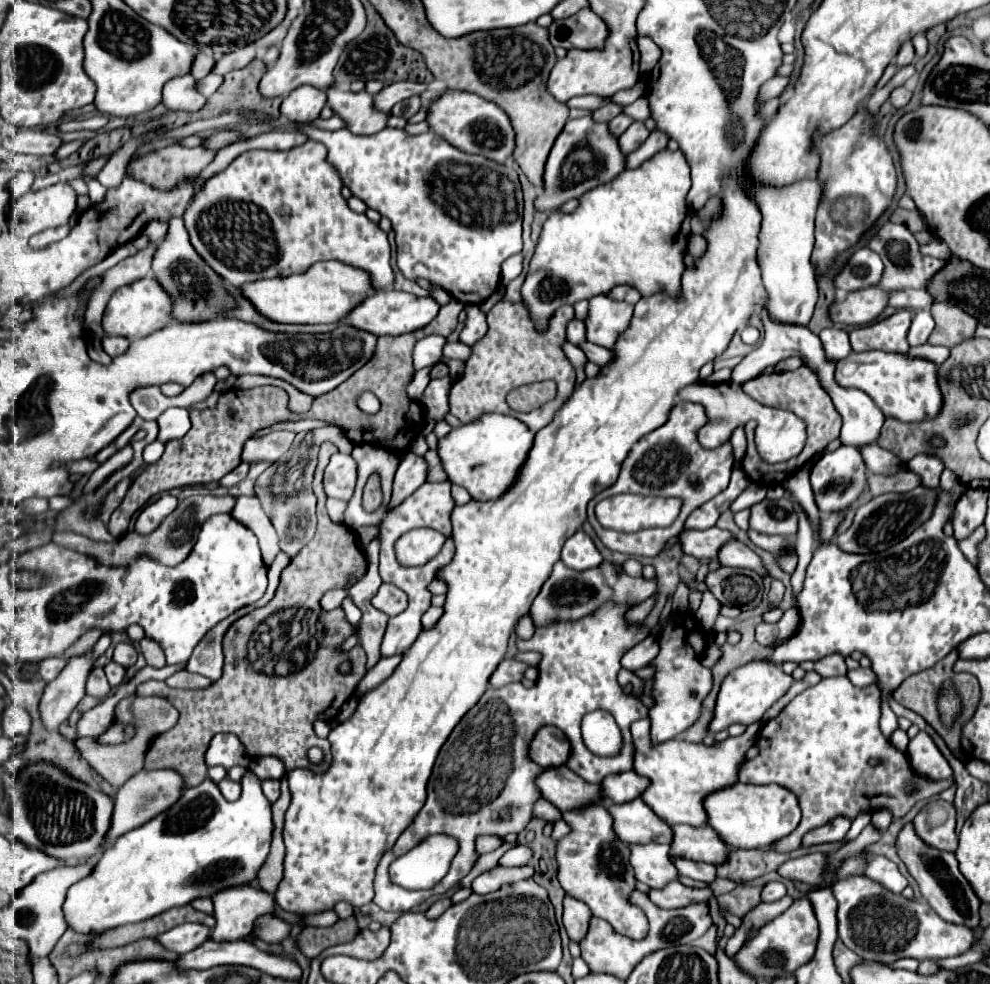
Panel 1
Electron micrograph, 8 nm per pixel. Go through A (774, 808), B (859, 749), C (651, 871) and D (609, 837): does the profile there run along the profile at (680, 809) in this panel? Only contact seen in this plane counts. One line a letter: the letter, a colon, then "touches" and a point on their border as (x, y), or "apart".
A: touches (711, 795)
B: touches (739, 770)
C: apart
D: apart

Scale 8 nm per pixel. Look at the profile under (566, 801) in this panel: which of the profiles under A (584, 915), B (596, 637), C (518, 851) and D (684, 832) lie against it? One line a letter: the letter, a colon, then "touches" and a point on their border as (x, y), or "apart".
A: apart
B: touches (537, 785)
C: apart
D: apart

